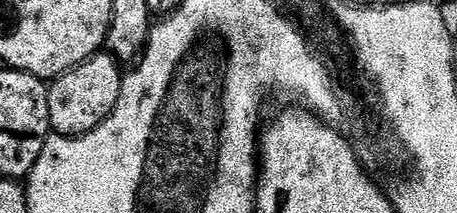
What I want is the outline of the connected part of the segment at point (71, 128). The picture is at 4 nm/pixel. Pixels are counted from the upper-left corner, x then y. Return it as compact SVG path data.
M108 53L95 54L78 67L72 67L67 73L58 75L48 84L53 131L68 139L75 139L103 125L119 101L122 78L122 64Z

